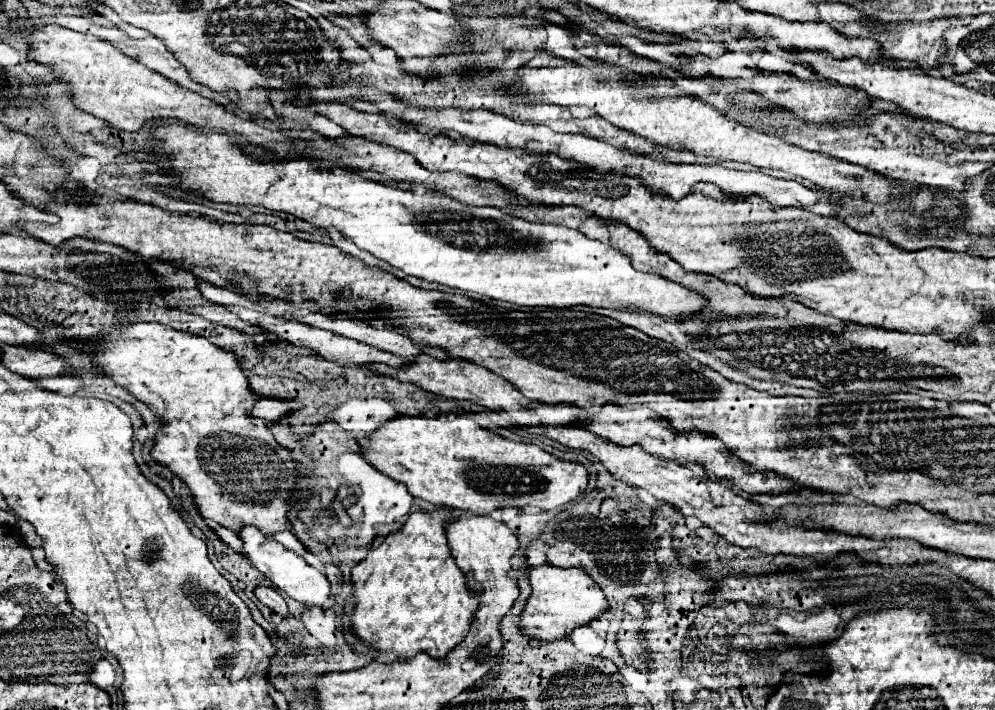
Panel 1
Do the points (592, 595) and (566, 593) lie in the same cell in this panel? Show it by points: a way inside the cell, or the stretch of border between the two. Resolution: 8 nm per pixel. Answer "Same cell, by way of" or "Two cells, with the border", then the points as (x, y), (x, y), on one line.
Same cell, by way of (579, 592)

